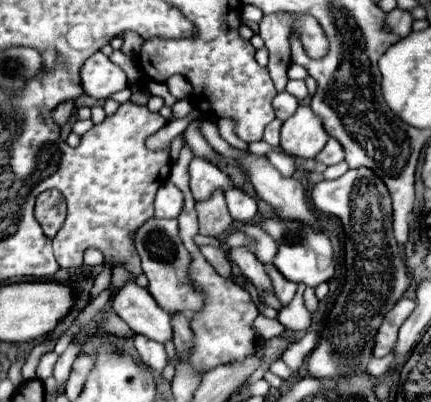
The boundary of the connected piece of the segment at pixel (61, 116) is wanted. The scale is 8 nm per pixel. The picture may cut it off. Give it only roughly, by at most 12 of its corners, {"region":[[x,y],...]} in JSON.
{"region":[[63,102],[53,112],[59,126],[73,116],[75,104]]}

